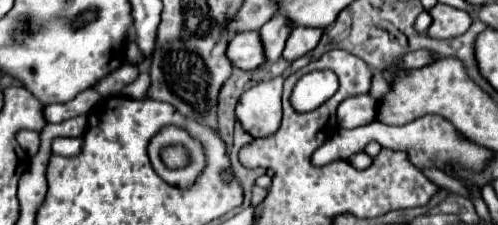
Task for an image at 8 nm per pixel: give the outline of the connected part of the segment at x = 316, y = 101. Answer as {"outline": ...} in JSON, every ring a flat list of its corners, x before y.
{"outline":[[315,70,299,78,291,94,291,106,297,112,311,112,319,108,337,92,337,76,331,70]]}

